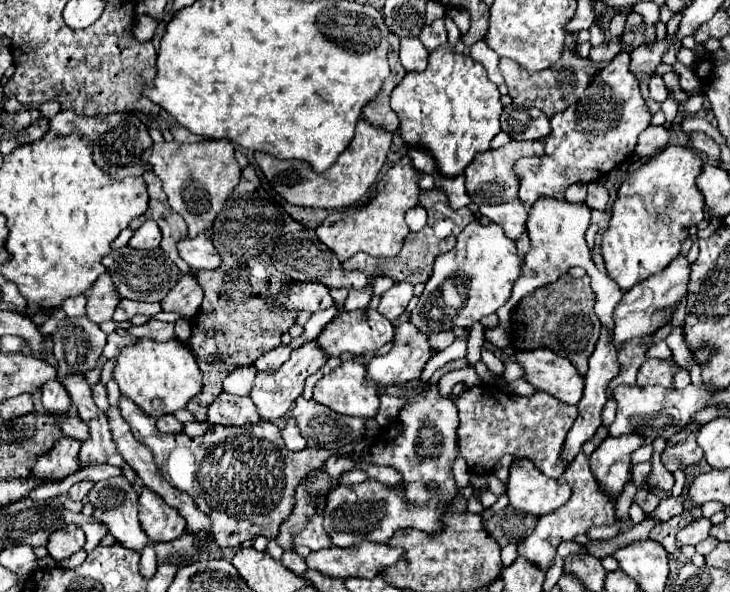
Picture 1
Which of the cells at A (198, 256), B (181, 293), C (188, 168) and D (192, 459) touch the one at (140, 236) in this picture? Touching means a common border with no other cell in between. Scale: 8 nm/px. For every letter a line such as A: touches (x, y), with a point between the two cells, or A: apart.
A: apart
B: apart
C: apart
D: apart

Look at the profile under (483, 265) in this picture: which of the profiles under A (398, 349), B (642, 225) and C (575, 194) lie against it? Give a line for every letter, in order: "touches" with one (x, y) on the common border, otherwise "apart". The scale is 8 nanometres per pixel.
A: touches (417, 328)
B: apart
C: apart

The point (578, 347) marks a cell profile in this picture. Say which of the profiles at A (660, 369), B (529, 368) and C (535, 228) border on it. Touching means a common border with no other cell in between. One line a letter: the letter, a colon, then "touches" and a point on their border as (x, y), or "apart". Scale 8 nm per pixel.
A: apart
B: touches (557, 355)
C: touches (529, 294)

